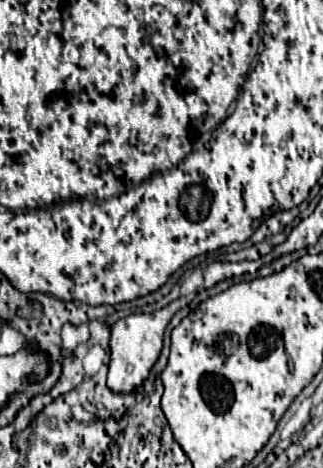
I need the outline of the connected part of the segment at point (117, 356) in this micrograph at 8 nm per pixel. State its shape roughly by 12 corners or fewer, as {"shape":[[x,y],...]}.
{"shape":[[178,297],[110,327],[108,387],[134,391],[162,349]]}

